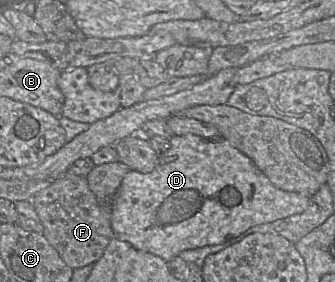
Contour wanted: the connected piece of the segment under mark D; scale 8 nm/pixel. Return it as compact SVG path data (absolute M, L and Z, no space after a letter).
M185 134L182 136L172 135L169 138L169 143L170 148L163 154L159 155L158 164L152 172L142 174L137 171L130 170L124 176L111 203L111 228L114 232L114 237L121 241L128 242L138 250L156 255L162 258L166 263L172 258L178 256L179 253L184 250L223 243L240 235L253 226L269 223L301 213L309 205L310 197L312 195L284 191L275 187L247 156L233 147L225 138L221 136L204 138L193 134Z

